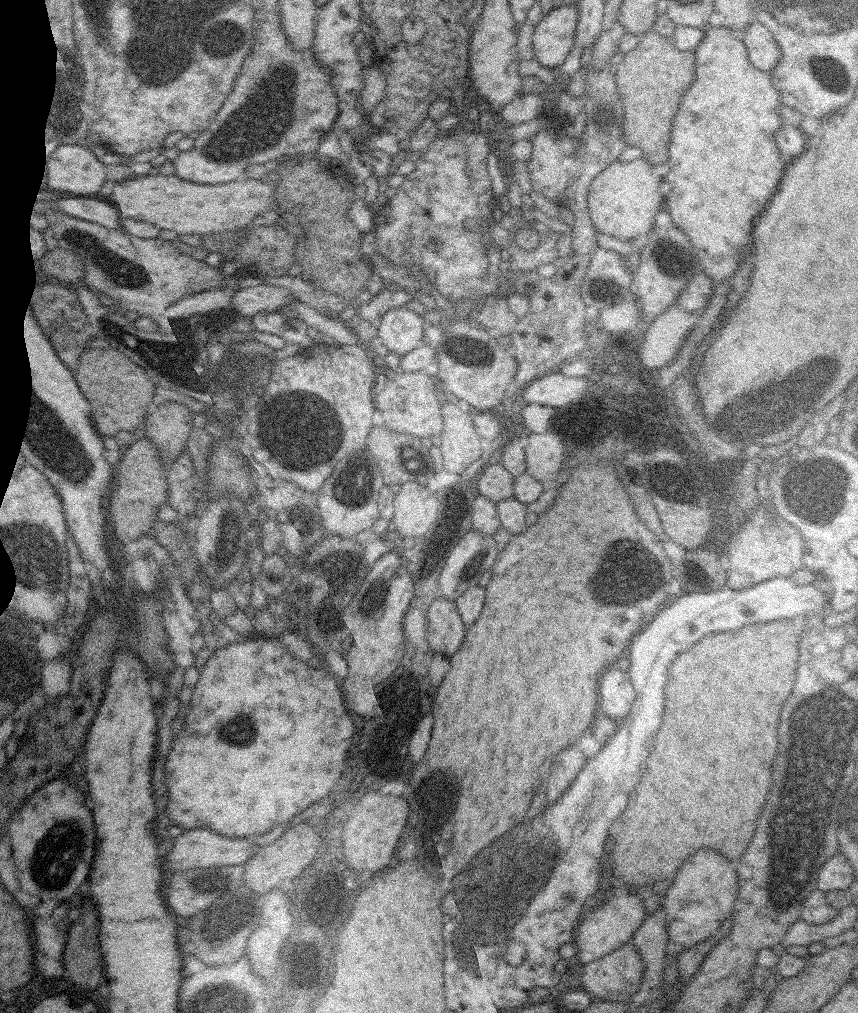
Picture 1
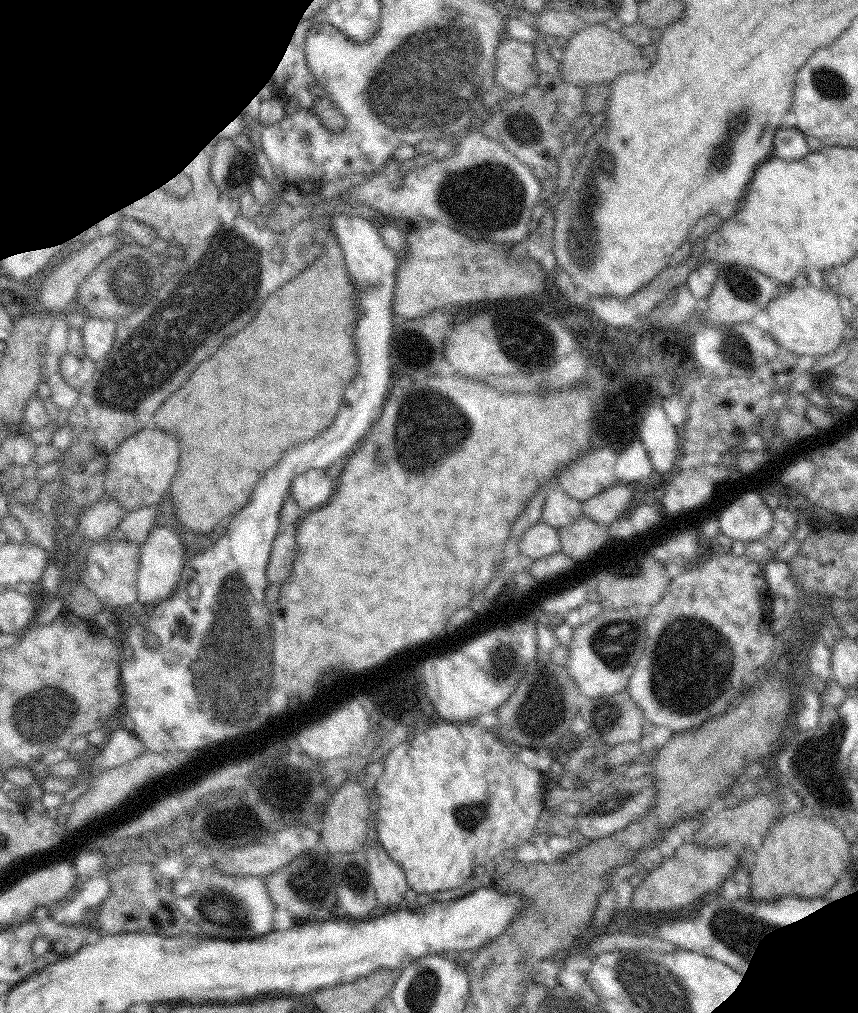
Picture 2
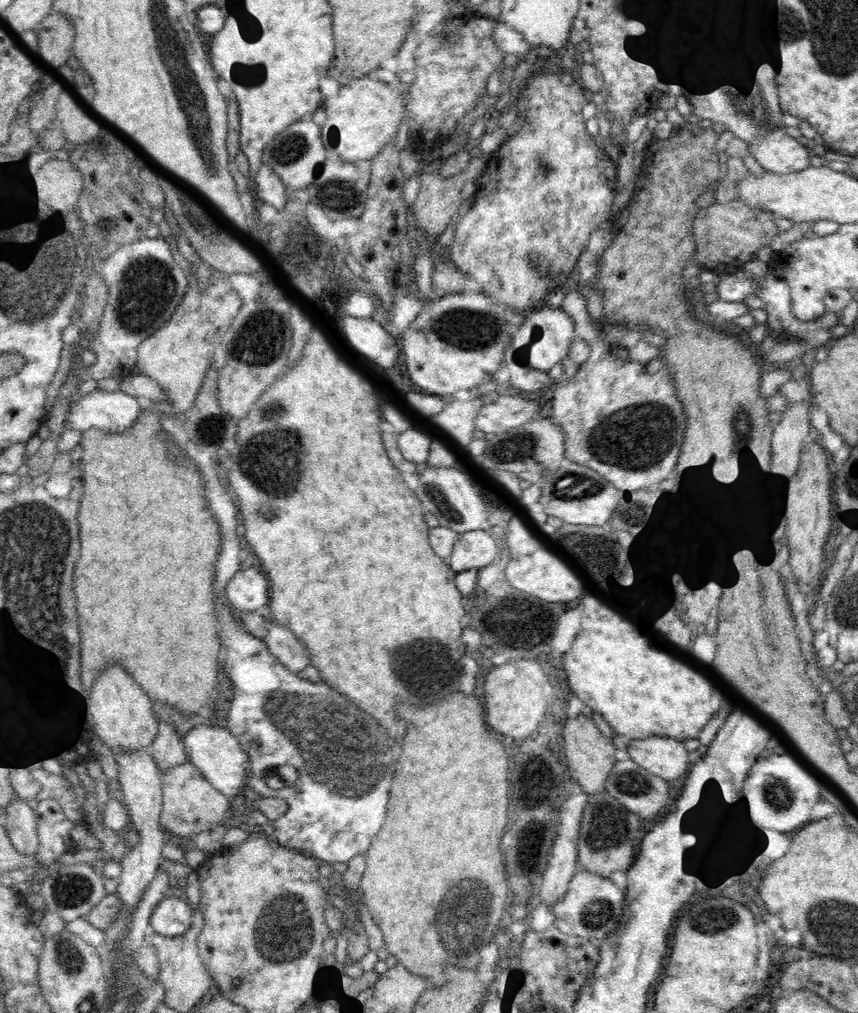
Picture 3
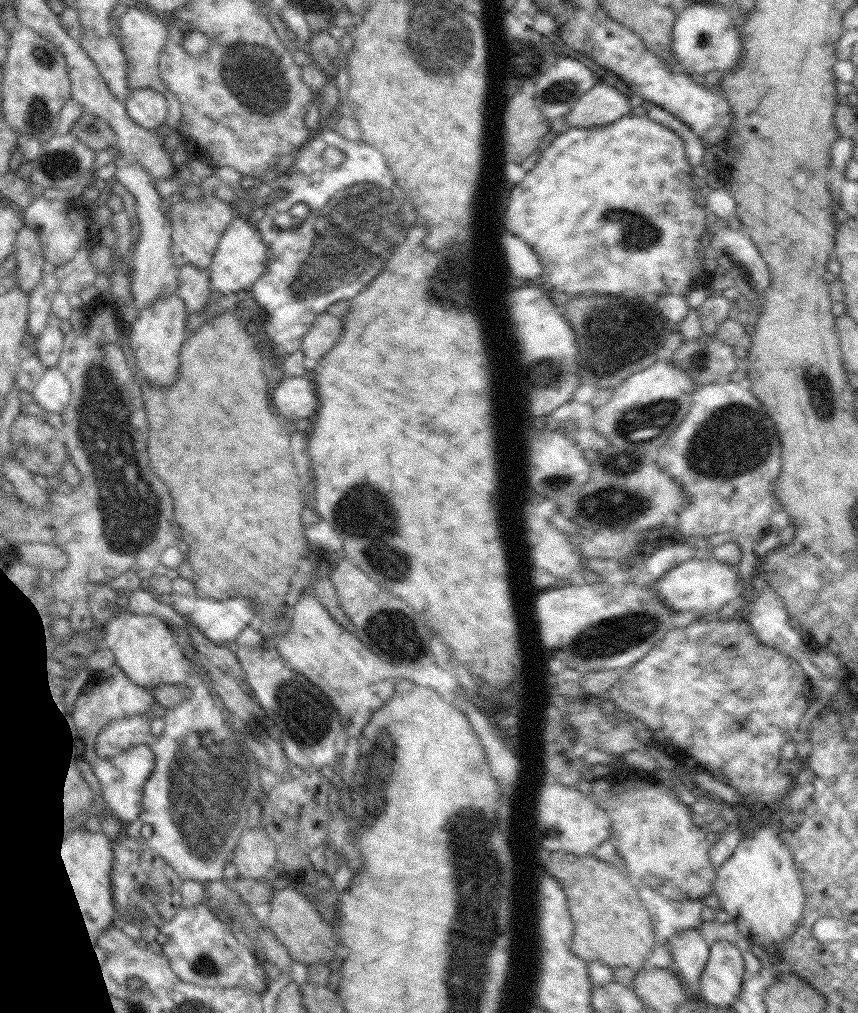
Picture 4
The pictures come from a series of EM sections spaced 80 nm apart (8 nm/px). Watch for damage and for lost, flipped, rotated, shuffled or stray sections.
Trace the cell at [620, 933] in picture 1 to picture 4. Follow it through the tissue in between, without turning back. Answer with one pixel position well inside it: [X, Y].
[239, 262]

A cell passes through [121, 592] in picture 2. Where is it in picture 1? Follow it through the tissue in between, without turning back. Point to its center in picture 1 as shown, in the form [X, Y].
[615, 977]

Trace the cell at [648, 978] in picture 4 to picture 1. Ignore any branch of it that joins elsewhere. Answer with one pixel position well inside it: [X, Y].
[639, 2]

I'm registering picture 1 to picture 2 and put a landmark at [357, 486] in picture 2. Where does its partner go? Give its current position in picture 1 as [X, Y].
[603, 645]

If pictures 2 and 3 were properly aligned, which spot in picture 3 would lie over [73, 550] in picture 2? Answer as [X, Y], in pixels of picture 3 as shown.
[152, 832]

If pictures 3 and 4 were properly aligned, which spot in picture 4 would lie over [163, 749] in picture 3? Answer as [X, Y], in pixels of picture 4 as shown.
[184, 278]

